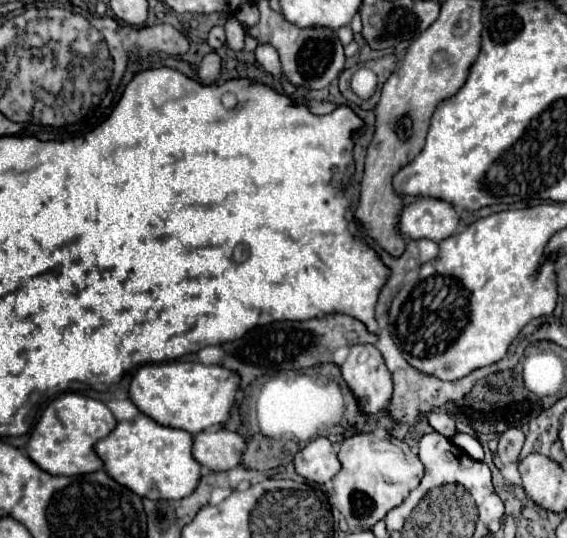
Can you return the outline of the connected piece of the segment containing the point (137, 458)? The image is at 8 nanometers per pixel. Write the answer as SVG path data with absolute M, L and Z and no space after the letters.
M145 414L117 422L115 430L95 444L95 452L105 462L105 470L113 480L149 500L181 500L201 480L201 464L193 460L193 436L185 430L157 424Z

